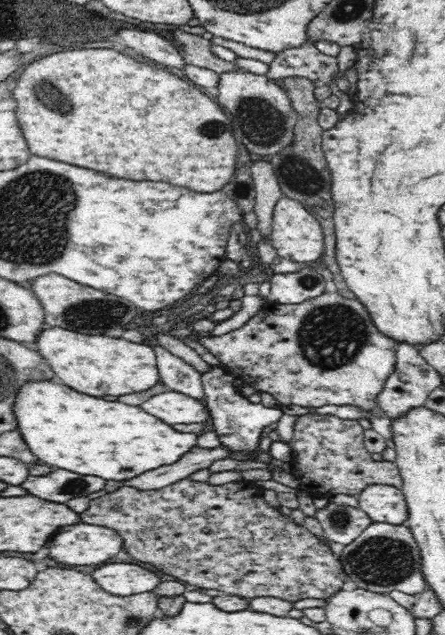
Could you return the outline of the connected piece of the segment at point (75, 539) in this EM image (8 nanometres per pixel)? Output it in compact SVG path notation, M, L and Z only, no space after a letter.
M80 523L63 526L45 547L47 557L64 564L65 568L100 566L122 551L123 539L115 530Z

